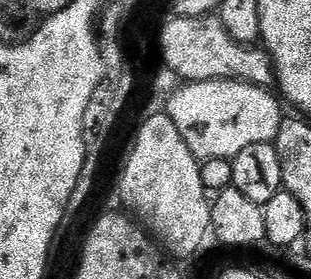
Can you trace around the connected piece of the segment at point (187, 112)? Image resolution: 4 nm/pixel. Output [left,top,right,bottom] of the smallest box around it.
[164,78,284,160]

